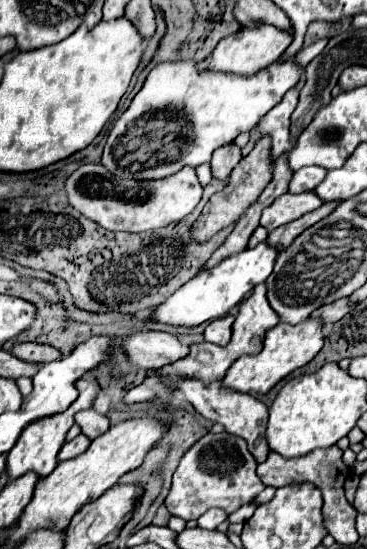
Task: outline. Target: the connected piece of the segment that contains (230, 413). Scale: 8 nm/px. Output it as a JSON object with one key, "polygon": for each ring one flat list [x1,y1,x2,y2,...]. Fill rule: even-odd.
{"polygon":[[185,380,179,384,179,390,187,396,187,400,195,406,195,410,201,416,205,416,211,422,221,424,225,428,225,432,241,436,247,442,249,452,255,456,257,462,263,462,267,458,269,444,265,438,265,428,267,428,267,420,269,420,269,408,261,400,257,400,249,394,227,392,225,388,221,388,221,382,215,382,211,386,203,386,197,380]]}

